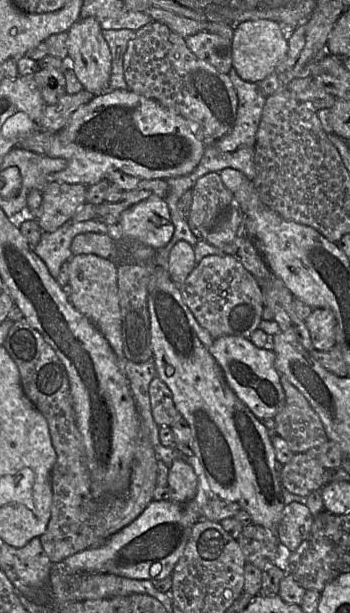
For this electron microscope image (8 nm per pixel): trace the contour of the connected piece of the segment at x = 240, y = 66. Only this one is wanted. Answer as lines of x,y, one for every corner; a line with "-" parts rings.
249,20
234,26
231,40
232,68
245,81
259,83
274,72
288,51
288,34
277,21

